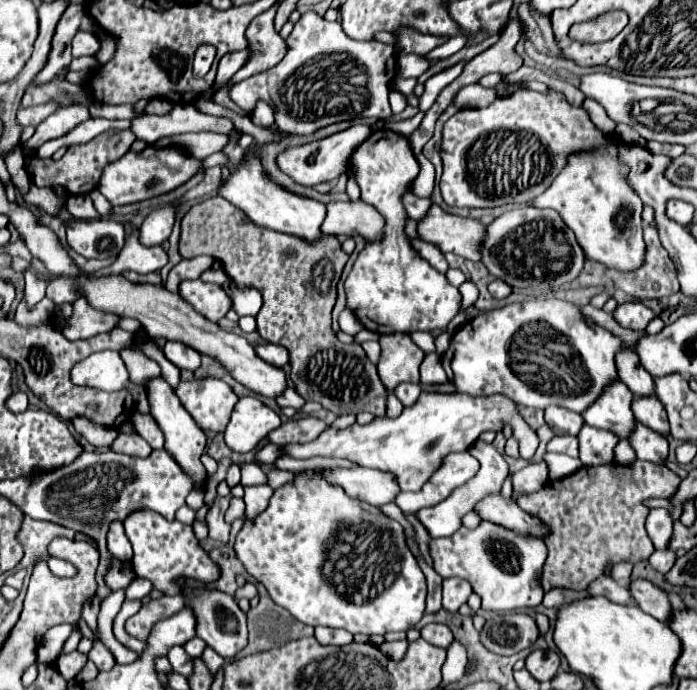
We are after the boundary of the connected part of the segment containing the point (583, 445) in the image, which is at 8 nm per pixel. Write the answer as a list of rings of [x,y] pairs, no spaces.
[[[585,424],[577,438],[579,438],[579,458],[585,466],[599,466],[615,460],[615,446],[619,442],[615,434]]]

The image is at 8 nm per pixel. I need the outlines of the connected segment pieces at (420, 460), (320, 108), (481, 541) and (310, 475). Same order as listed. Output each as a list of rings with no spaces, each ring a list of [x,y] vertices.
[[[423,390],[419,400],[413,406],[403,408],[397,418],[373,418],[369,424],[353,424],[345,430],[327,428],[319,438],[307,444],[287,444],[285,456],[293,458],[347,458],[365,468],[377,468],[397,476],[397,482],[403,492],[419,492],[431,474],[439,468],[443,456],[449,452],[463,452],[473,446],[473,442],[487,430],[501,432],[505,424],[511,426],[515,438],[521,442],[523,458],[531,458],[537,450],[539,438],[521,418],[517,404],[503,394],[491,396],[469,396],[461,392],[441,394]]]
[[[305,12],[291,36],[287,38],[287,56],[267,72],[255,74],[237,82],[229,96],[243,110],[253,110],[255,102],[263,98],[275,110],[275,124],[281,130],[311,134],[333,122],[353,118],[387,120],[393,112],[389,108],[389,84],[395,78],[397,48],[383,42],[361,42],[349,38],[339,22],[329,22],[317,12]]]
[[[483,520],[473,530],[461,526],[449,538],[431,540],[429,548],[435,572],[441,578],[459,576],[469,580],[473,592],[481,596],[485,610],[507,612],[517,608],[535,608],[543,600],[541,572],[547,558],[547,548],[539,538],[519,538],[503,526]]]
[[[323,468],[295,472],[293,482],[277,488],[269,500],[269,506],[255,520],[251,520],[251,522],[245,520],[241,532],[237,534],[233,550],[235,550],[237,560],[245,566],[245,572],[251,574],[257,582],[261,582],[267,588],[273,602],[277,602],[279,606],[285,606],[285,610],[289,610],[297,620],[301,620],[303,624],[309,624],[309,626],[331,626],[331,628],[349,630],[351,634],[367,634],[367,636],[381,634],[381,636],[385,636],[387,632],[399,632],[399,630],[413,628],[425,612],[425,596],[427,596],[425,576],[423,576],[421,568],[417,566],[417,560],[405,542],[405,532],[403,532],[401,524],[391,520],[389,516],[385,516],[379,508],[369,506],[367,502],[361,502],[357,498],[349,498],[349,494],[345,494],[345,490],[341,490],[341,486],[329,484]]]

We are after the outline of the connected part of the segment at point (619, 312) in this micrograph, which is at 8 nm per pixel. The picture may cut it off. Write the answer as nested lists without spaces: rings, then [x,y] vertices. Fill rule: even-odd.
[[[625,302],[625,304],[617,306],[617,310],[613,312],[613,318],[623,328],[645,330],[645,326],[649,324],[651,318],[655,318],[655,314],[653,314],[653,310],[649,310],[641,302]]]

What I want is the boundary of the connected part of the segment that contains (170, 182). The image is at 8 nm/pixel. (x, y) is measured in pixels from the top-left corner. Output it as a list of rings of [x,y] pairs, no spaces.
[[[147,146],[143,152],[127,152],[119,162],[109,164],[103,170],[101,182],[99,182],[99,192],[113,204],[113,206],[123,206],[123,204],[133,204],[133,202],[143,202],[161,194],[167,194],[181,184],[185,184],[189,178],[193,178],[197,172],[205,170],[203,160],[189,158],[185,150],[179,150],[177,146],[165,146],[165,148],[155,148]]]

